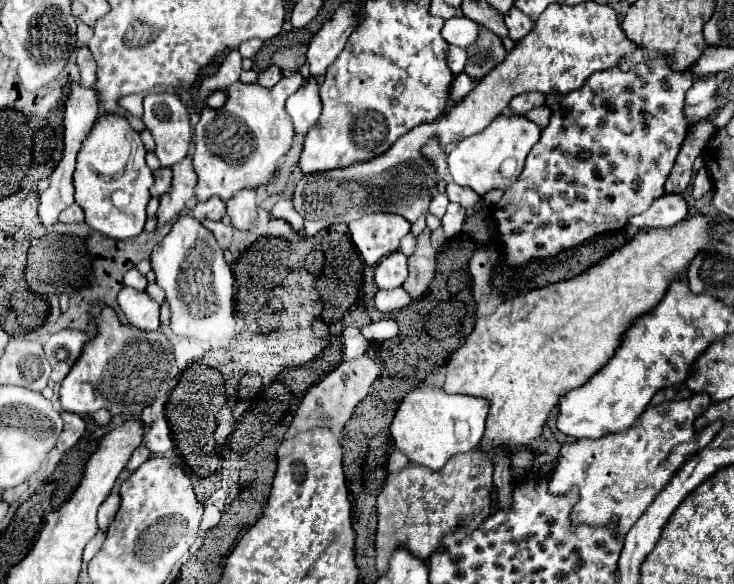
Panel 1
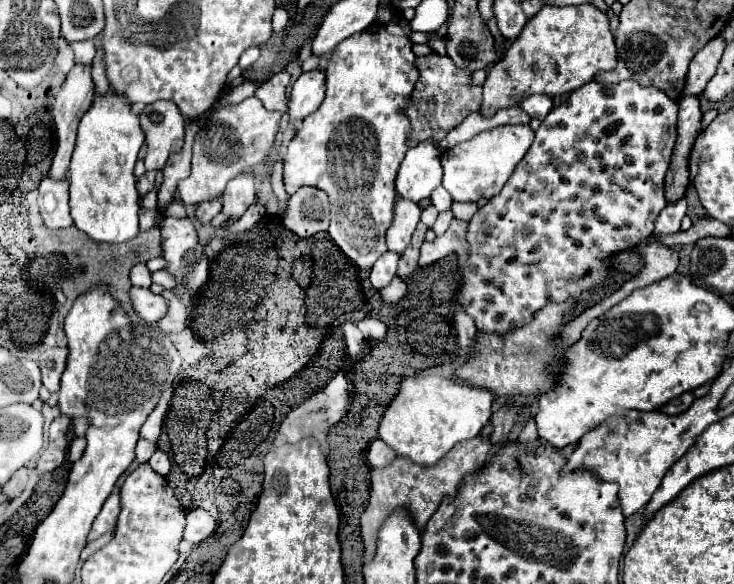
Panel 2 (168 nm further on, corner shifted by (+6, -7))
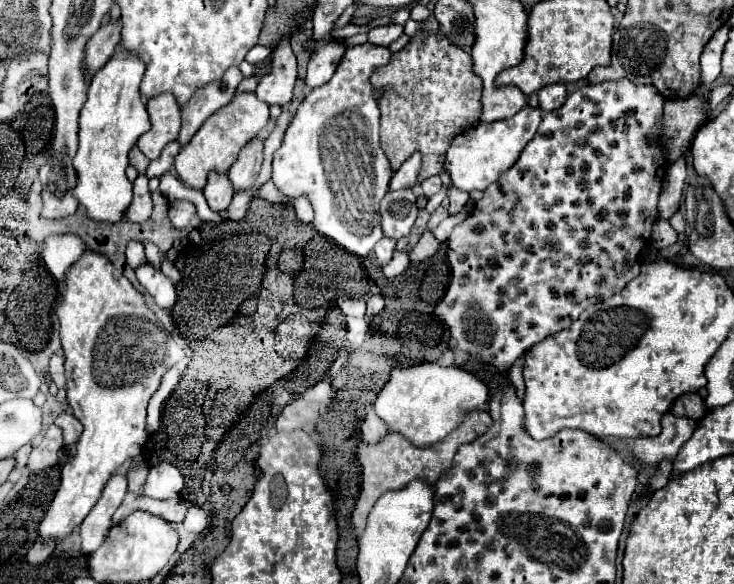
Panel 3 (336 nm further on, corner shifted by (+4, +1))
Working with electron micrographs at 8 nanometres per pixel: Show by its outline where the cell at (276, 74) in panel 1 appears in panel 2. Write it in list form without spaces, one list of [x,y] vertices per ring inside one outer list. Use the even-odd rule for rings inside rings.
[[[277,73],[273,75],[269,81],[261,83],[255,91],[255,95],[261,99],[261,103],[269,109],[269,111],[285,111],[285,87],[289,85],[289,73]]]

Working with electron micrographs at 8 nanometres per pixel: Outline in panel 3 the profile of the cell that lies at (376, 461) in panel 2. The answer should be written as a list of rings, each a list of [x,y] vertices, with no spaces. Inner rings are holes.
[[[367,407],[367,415],[363,419],[361,433],[365,433],[363,435],[363,443],[377,443],[387,433],[387,427],[385,427],[383,419],[377,417],[377,413],[375,413],[373,407]]]

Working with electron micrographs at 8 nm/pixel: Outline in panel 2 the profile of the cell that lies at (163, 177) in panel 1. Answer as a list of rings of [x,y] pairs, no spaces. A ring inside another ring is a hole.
[[[147,171],[143,177],[139,177],[139,181],[137,181],[137,191],[139,191],[139,195],[141,197],[145,197],[151,189],[155,187],[155,171]]]

